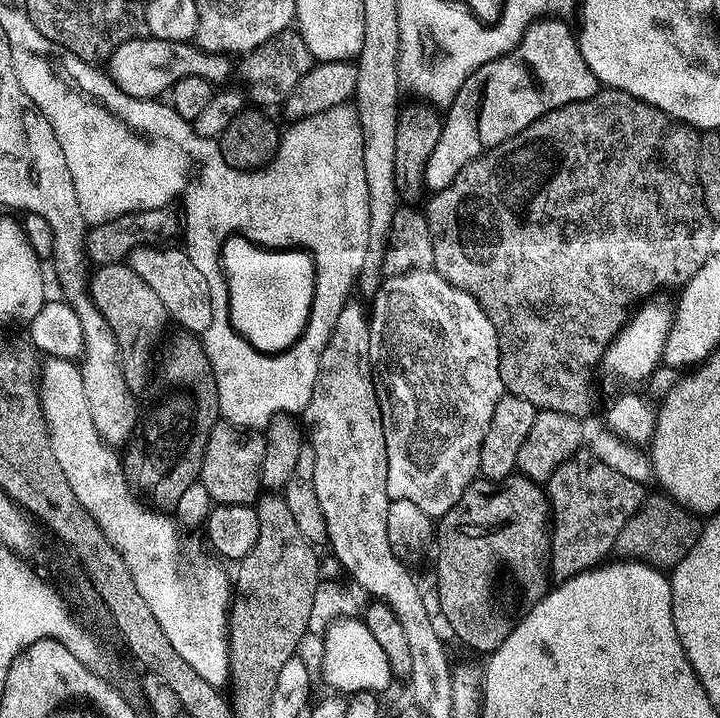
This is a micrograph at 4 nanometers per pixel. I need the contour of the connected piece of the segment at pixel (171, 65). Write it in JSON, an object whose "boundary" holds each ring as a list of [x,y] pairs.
{"boundary":[[[150,35],[134,40],[126,40],[113,49],[106,60],[106,71],[125,94],[139,100],[155,100],[163,97],[178,78],[206,78],[213,86],[220,86],[228,76],[227,55],[206,52],[192,42],[166,42]]]}

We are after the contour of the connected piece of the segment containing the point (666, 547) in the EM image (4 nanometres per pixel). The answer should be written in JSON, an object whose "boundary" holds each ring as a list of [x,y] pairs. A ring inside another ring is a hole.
{"boundary":[[[649,495],[640,505],[640,509],[632,515],[630,522],[622,526],[622,534],[618,534],[614,549],[615,555],[620,555],[617,557],[621,561],[671,570],[678,562],[682,562],[682,558],[686,558],[688,551],[698,542],[702,527],[701,517],[691,512],[689,508],[681,506],[671,496],[659,495]]]}

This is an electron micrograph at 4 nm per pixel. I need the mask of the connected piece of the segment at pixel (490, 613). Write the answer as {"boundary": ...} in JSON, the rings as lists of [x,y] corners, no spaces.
{"boundary":[[[519,474],[510,475],[499,483],[494,480],[477,479],[462,494],[462,498],[458,498],[455,506],[445,516],[439,517],[434,528],[434,536],[438,544],[440,540],[440,553],[436,556],[436,596],[440,599],[440,612],[444,615],[449,630],[466,647],[473,648],[476,652],[484,652],[483,654],[496,652],[498,646],[502,646],[502,642],[506,642],[506,638],[510,638],[510,634],[516,628],[516,623],[523,618],[524,613],[529,612],[550,591],[552,537],[550,535],[550,505],[545,489],[537,481],[529,480],[528,477]]]}

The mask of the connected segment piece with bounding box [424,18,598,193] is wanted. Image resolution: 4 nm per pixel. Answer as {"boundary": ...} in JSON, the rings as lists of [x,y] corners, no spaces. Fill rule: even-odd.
{"boundary":[[[560,18],[536,21],[507,55],[478,66],[462,82],[458,94],[447,105],[448,117],[445,115],[440,125],[438,146],[434,146],[424,171],[424,186],[429,193],[450,186],[469,160],[526,130],[542,114],[597,92],[598,81],[586,66],[586,58],[582,58],[580,41],[564,24],[567,23]]]}

